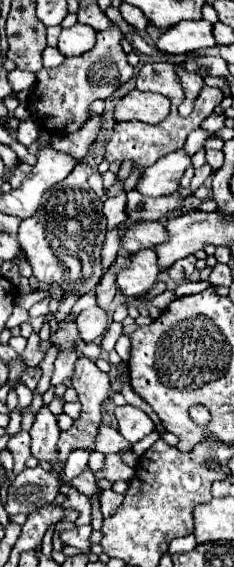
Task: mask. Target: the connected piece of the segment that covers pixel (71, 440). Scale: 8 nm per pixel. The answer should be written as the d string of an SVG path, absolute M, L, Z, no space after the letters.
M80 357L76 361L76 373L74 373L74 379L72 379L72 387L76 389L78 401L82 403L82 413L80 413L78 419L74 419L74 423L68 431L60 433L60 441L58 441L58 463L60 465L66 465L66 459L74 449L94 451L94 441L96 441L96 435L98 435L98 427L102 425L102 417L104 417L102 403L108 399L108 393L110 393L110 377L108 377L108 373L102 373L90 359Z

